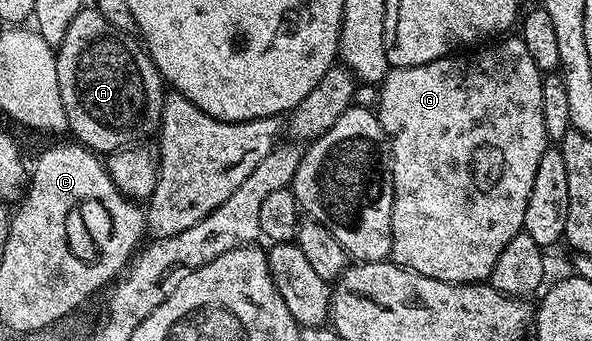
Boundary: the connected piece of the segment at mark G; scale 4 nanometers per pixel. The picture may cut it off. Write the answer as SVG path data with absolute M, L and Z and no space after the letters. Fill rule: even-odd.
M503 37L503 42L498 42L495 46L490 46L487 50L482 50L474 59L469 62L466 58L454 58L455 56L447 56L437 58L423 66L400 66L390 68L386 71L385 78L380 83L378 90L378 104L376 113L380 124L384 128L390 147L390 175L394 181L394 199L392 200L392 248L390 249L390 258L396 265L404 267L405 270L414 270L418 274L423 274L429 278L436 280L444 280L445 282L476 282L485 283L489 279L492 272L492 264L496 264L496 256L500 256L500 252L504 252L508 240L512 240L512 236L523 233L524 230L524 212L528 208L528 196L532 196L532 180L536 180L536 168L540 164L540 156L544 156L544 152L548 148L548 139L544 132L544 108L540 108L540 96L542 95L542 79L543 71L539 70L536 60L532 60L532 56L528 52L528 48L524 48L521 37L514 38Z

